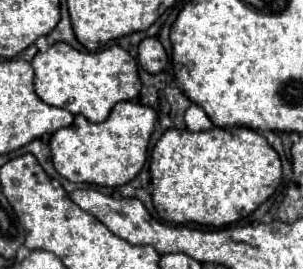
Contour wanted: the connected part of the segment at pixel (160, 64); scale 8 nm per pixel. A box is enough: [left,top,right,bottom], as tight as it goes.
[138,38,168,74]

